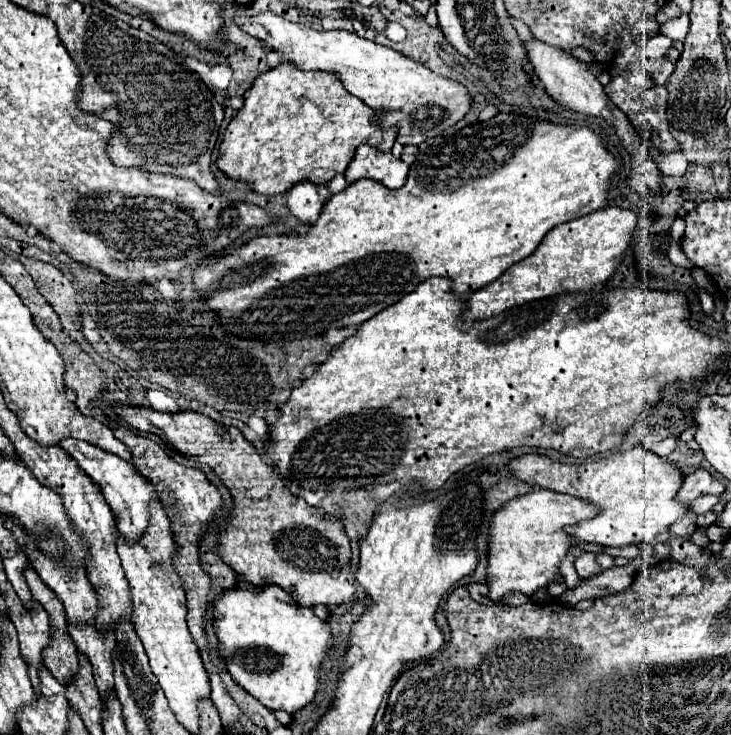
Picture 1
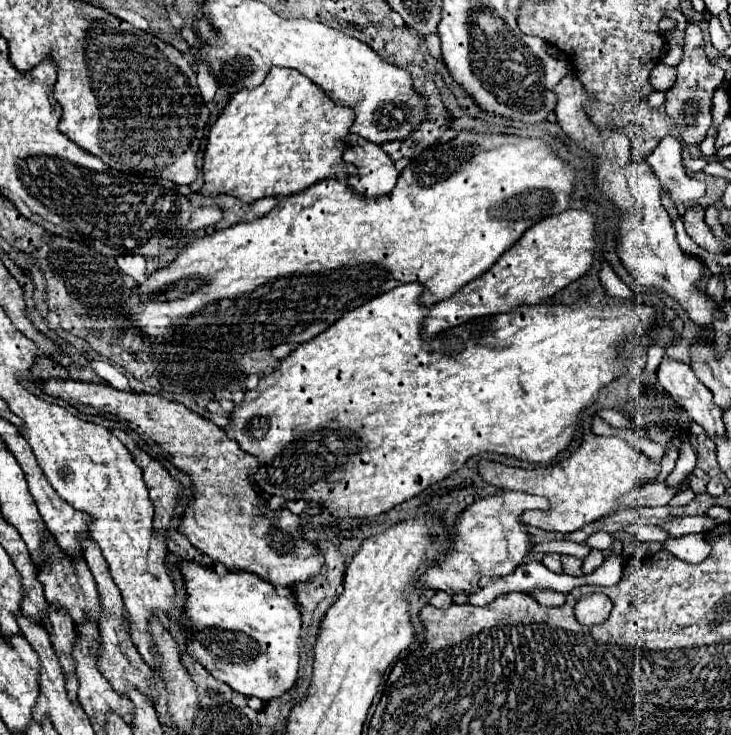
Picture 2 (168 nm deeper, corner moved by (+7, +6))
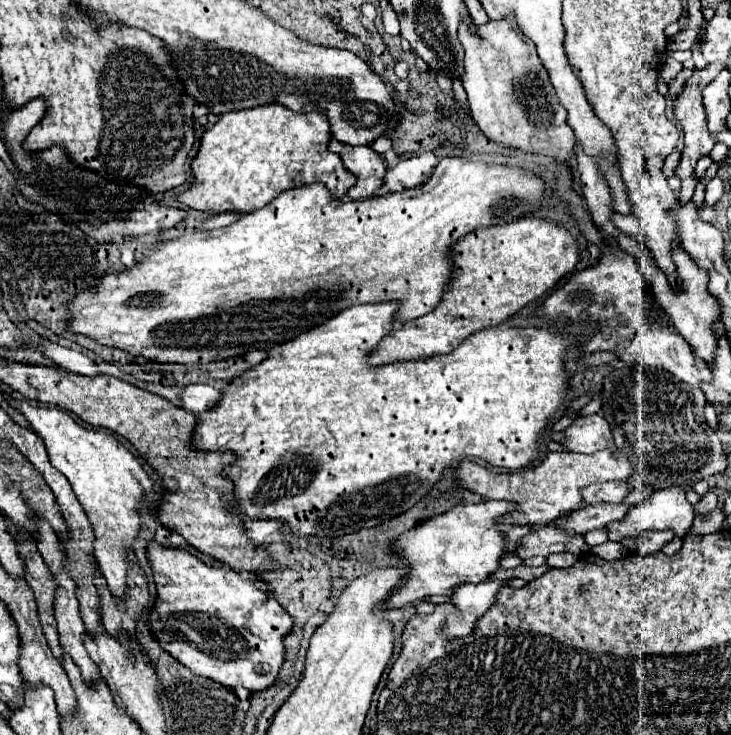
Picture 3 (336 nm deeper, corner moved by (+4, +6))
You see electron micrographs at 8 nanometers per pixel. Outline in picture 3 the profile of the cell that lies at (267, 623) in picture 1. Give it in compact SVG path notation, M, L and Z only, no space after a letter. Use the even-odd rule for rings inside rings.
M148 542L146 550L156 582L156 604L148 614L148 628L160 642L162 650L166 650L180 664L188 666L190 672L212 678L232 690L236 686L244 686L250 692L258 692L272 686L284 664L284 638L292 628L290 614L274 598L258 590L254 578L248 574L206 566L190 552L164 548L158 542Z

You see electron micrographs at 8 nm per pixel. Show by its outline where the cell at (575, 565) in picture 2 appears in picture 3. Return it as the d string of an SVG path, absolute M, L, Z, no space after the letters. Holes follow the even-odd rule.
M568 552L550 554L546 558L546 566L550 566L550 568L570 568L570 566L574 566L574 562L576 562L576 556L568 554Z

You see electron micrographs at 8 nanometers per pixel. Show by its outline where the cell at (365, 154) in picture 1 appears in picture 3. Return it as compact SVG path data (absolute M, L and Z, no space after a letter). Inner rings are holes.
M332 140L328 144L328 150L342 156L344 168L358 180L346 194L350 200L370 198L384 184L386 164L382 156L370 146L346 146L338 140Z

